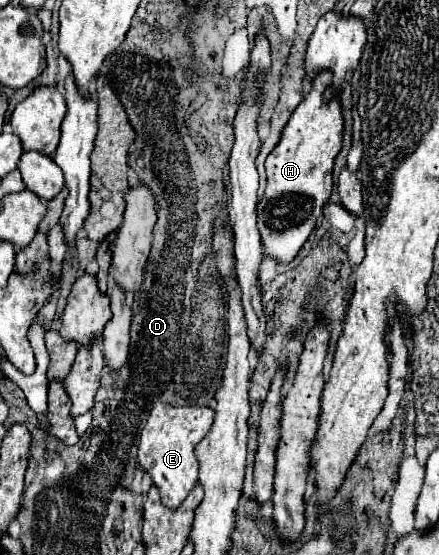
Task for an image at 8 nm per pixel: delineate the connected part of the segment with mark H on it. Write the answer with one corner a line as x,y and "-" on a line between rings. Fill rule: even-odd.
320,73
312,79
310,93
296,107
280,143
266,159
268,185
258,203
258,231
262,235
264,255
274,257
278,263
290,263
298,255
332,193
332,169
342,149
344,117
340,93
332,101
324,101
328,81
332,81
332,73

